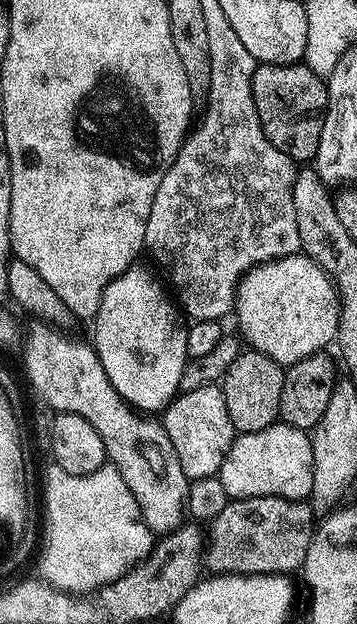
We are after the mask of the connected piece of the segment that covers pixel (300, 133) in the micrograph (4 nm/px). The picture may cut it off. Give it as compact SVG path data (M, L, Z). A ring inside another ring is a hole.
M304 62L297 64L258 64L252 78L252 98L256 102L256 114L262 123L264 134L276 150L288 154L296 162L310 162L318 154L320 134L326 117L328 90L326 80L316 75Z

